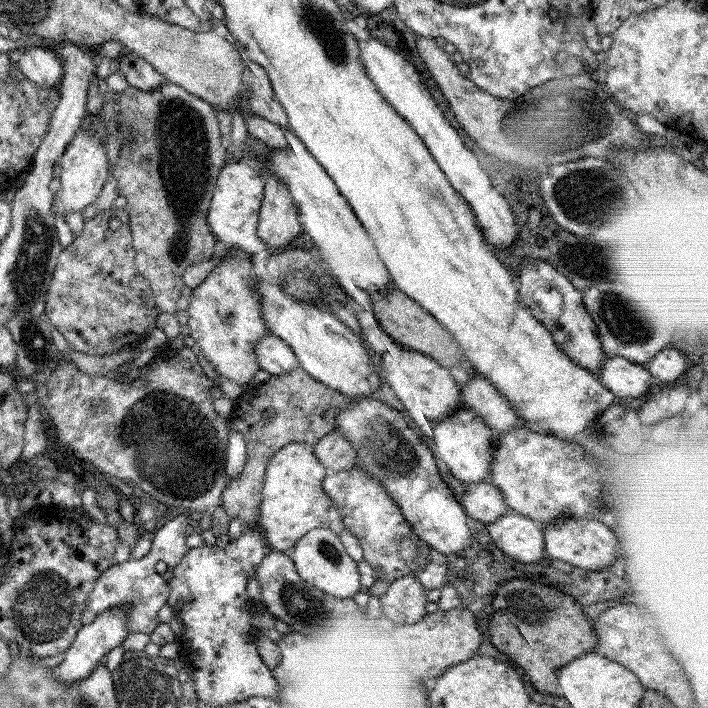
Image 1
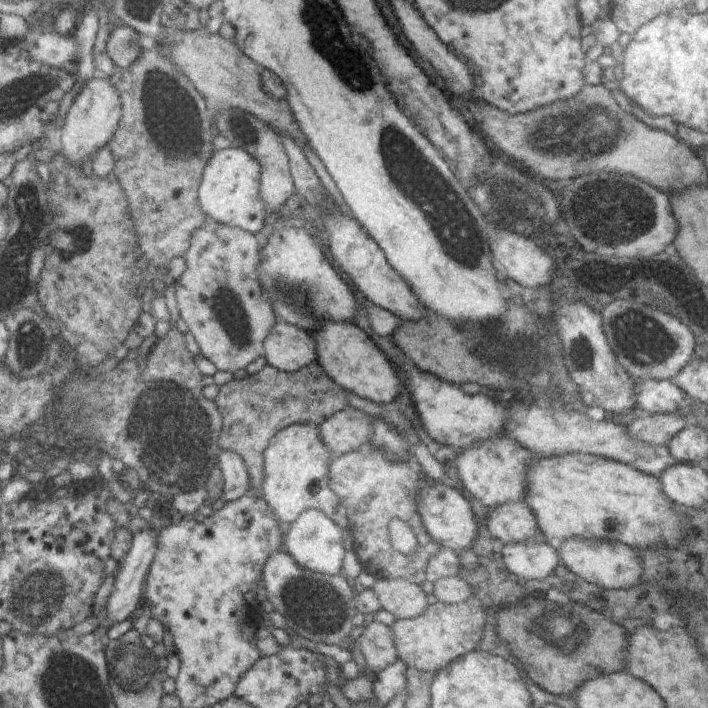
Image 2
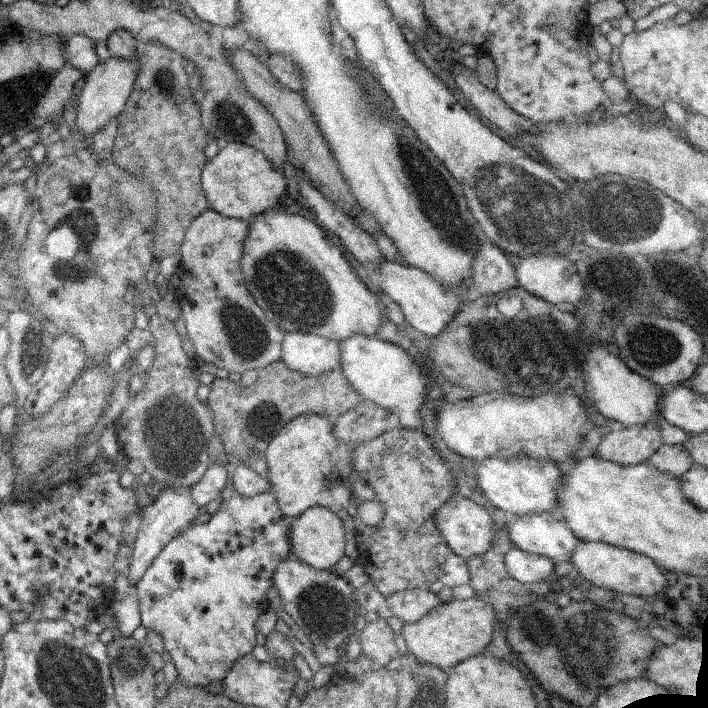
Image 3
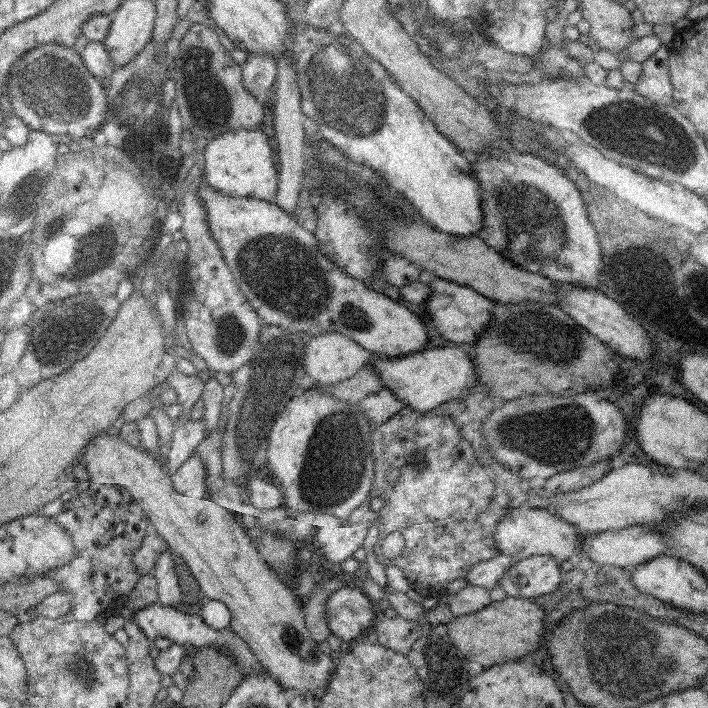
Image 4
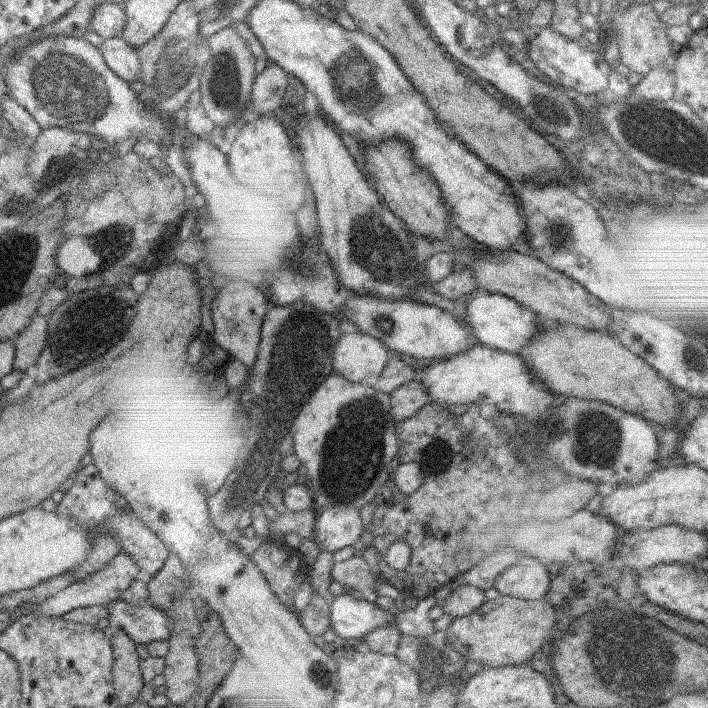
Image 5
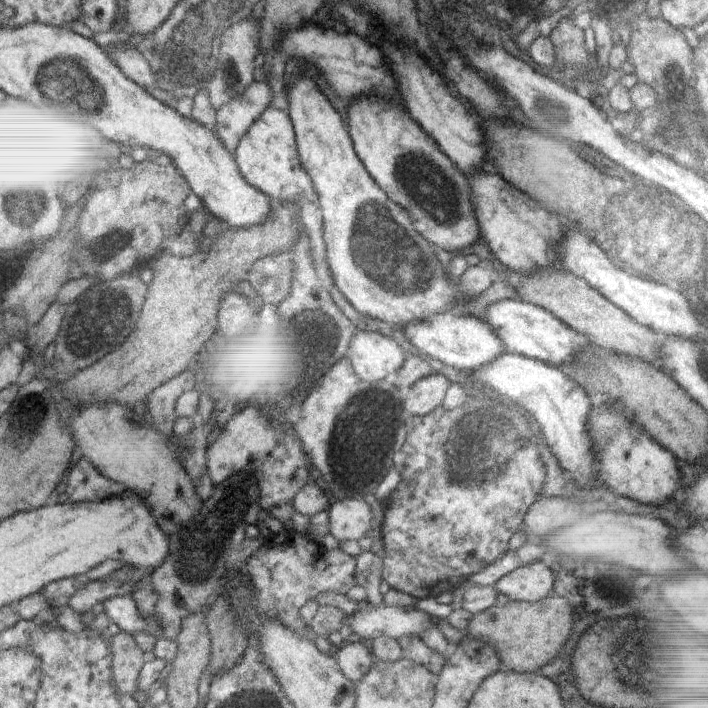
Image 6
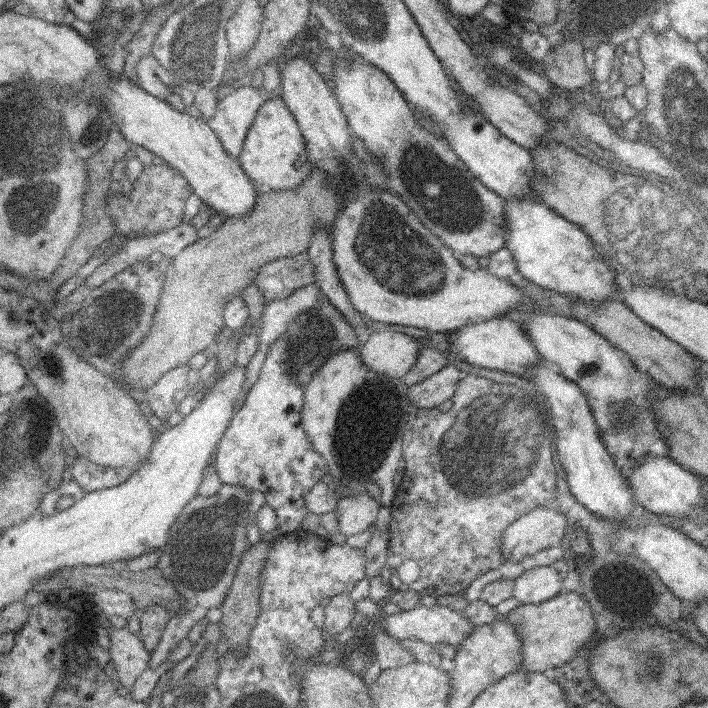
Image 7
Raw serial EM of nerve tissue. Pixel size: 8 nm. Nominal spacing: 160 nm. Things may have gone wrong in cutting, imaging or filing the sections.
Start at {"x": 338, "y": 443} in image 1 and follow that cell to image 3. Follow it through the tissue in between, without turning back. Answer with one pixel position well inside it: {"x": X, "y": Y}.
{"x": 366, "y": 423}

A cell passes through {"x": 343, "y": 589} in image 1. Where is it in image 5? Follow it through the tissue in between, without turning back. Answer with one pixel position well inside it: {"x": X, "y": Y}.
{"x": 339, "y": 527}

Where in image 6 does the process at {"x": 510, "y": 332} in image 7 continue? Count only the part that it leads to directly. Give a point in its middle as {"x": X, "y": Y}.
{"x": 465, "y": 343}

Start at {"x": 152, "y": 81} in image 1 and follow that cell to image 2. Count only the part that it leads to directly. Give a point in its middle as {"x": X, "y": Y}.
{"x": 123, "y": 47}

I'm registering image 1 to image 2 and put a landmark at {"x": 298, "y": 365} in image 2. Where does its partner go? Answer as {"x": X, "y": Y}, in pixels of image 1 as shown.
{"x": 305, "y": 377}

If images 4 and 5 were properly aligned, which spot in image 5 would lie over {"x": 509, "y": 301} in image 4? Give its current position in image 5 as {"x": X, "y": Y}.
{"x": 523, "y": 301}

